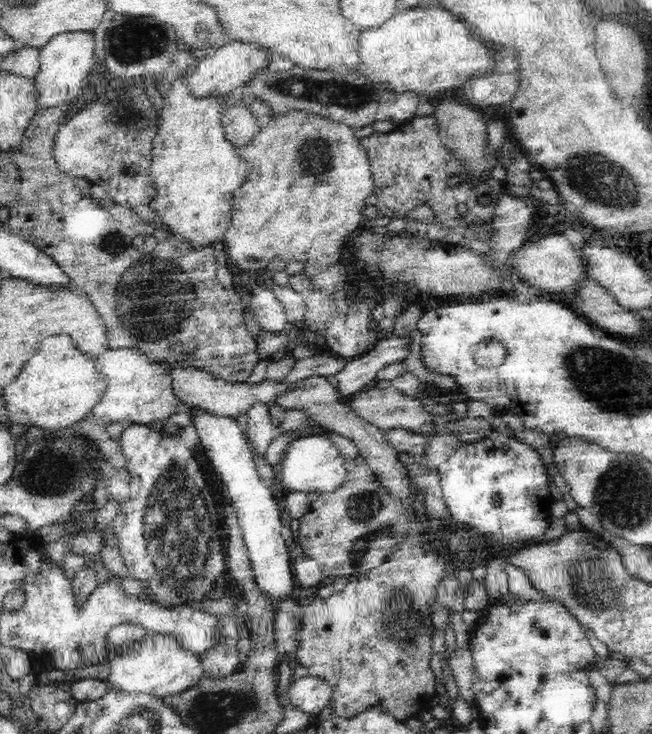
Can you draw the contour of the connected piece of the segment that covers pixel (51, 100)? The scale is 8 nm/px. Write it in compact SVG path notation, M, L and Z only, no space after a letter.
M70 32L52 38L38 50L38 72L34 80L34 96L38 98L38 110L72 108L72 100L82 94L82 82L94 68L94 32Z

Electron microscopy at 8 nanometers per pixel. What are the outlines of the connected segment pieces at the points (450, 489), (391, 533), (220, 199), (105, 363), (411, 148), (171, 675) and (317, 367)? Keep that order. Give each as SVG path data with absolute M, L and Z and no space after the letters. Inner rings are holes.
M490 432L488 436L470 442L470 444L460 444L460 448L438 468L442 492L444 492L444 502L450 510L452 524L460 526L468 536L476 538L478 544L488 546L532 546L540 544L546 540L546 530L550 528L550 522L554 516L550 514L550 508L556 500L552 500L550 490L548 490L548 474L546 466L542 464L538 452L530 448L524 442L518 442L516 438L502 434L502 432Z
M362 456L346 460L344 468L346 478L334 492L306 494L308 502L300 518L298 546L306 558L318 562L324 578L344 576L348 580L358 580L358 576L380 566L388 550L408 536L408 514L402 504L380 486L376 474Z
M178 78L168 86L166 98L160 104L160 126L158 134L152 142L152 164L148 168L148 180L156 188L156 200L150 202L150 208L158 214L156 226L166 226L170 236L182 238L182 242L190 244L194 250L200 250L208 244L214 244L222 238L224 230L232 220L232 194L242 188L248 180L250 166L238 156L238 148L226 140L222 130L222 98L194 98L186 86Z
M136 348L108 350L96 358L96 366L98 372L108 378L108 388L102 400L92 410L94 412L92 418L102 420L102 424L122 420L124 428L132 424L150 426L182 410L182 402L176 398L172 390L170 376L164 372L160 364L154 364L148 356L140 354Z
M436 114L432 116L418 116L412 118L408 124L398 126L394 132L388 134L372 134L368 138L360 140L362 150L366 152L370 170L372 170L372 184L374 190L372 194L376 196L376 208L378 208L378 218L390 218L390 220L400 220L408 218L406 230L418 238L424 240L434 240L434 242L444 242L444 244L460 244L470 248L476 238L476 232L472 226L490 226L494 220L496 204L498 200L506 194L504 192L504 182L496 180L494 176L490 182L476 184L470 188L468 184L452 188L448 182L452 176L460 176L462 166L458 160L446 150L446 144L440 138L440 126L436 120ZM488 196L490 204L480 206L478 198ZM458 204L468 206L468 214L464 218L458 216ZM418 206L430 206L434 212L432 222L418 222L412 220L412 212Z
M146 634L140 642L128 644L120 656L110 658L110 674L104 678L108 692L126 692L126 694L144 694L158 700L178 696L190 686L194 686L202 674L202 660L190 652L184 652L172 636Z
M326 352L320 354L320 356L314 356L314 358L308 358L308 360L298 360L294 370L282 380L282 384L294 384L298 380L304 380L304 378L310 378L310 376L336 376L338 372L342 372L342 368L346 366L348 360L340 358L340 356L328 356Z

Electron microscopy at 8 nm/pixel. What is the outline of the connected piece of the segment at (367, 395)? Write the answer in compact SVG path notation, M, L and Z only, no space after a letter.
M370 386L358 394L352 394L352 400L350 400L350 410L360 416L366 424L370 424L372 428L378 428L378 430L394 430L394 428L402 428L402 430L408 430L408 432L416 432L416 434L428 434L432 430L436 430L436 424L434 424L434 414L426 412L420 402L412 396L406 396L402 394L400 390L396 388L386 388L386 390L380 390L376 386Z

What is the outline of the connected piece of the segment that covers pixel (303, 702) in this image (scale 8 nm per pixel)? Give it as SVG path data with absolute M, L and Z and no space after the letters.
M314 676L292 680L290 690L288 690L290 704L296 706L298 712L308 712L308 714L316 714L316 716L326 706L330 706L332 694L334 694L332 686L326 680L314 678Z

